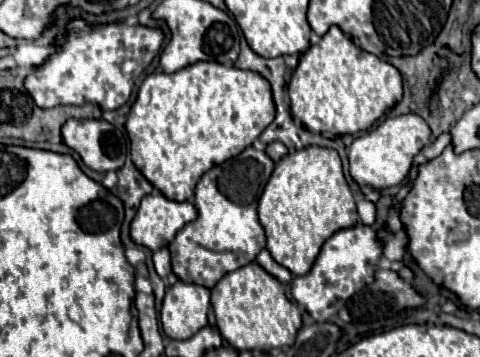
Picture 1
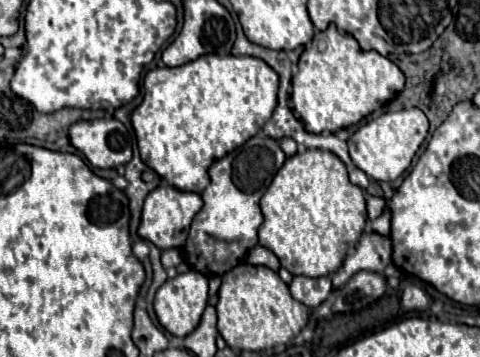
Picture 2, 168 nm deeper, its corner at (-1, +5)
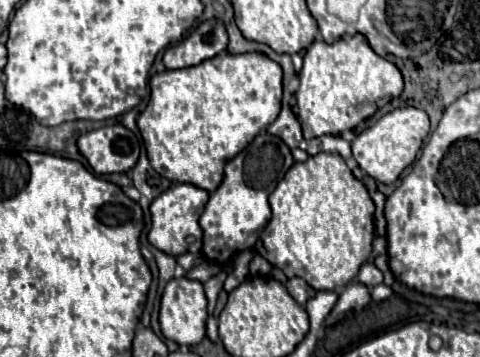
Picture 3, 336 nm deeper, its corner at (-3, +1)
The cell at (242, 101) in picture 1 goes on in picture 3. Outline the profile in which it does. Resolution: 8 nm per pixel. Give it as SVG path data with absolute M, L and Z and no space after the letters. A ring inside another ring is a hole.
M260 53L216 55L196 67L158 73L150 79L150 101L138 117L148 161L172 183L190 183L212 193L228 159L278 117L280 99L282 69Z

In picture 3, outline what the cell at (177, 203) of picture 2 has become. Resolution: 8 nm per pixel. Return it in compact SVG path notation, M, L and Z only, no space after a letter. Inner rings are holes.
M178 183L172 185L168 191L164 191L164 195L158 195L152 205L150 205L150 217L152 217L152 229L148 233L148 241L164 251L166 255L178 257L182 253L188 251L188 243L186 237L192 235L196 239L202 239L202 229L198 225L198 217L204 211L204 205L208 201L208 193L204 189L198 189L194 185L188 183Z

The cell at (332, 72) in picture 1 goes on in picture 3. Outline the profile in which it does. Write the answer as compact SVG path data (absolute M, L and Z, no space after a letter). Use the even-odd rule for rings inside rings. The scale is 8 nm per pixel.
M356 33L352 37L342 37L332 45L314 41L304 55L302 71L296 71L296 81L292 87L292 112L302 123L304 139L314 139L320 135L340 135L346 129L354 129L380 107L392 99L398 99L404 91L404 81L398 67L376 55L366 37Z

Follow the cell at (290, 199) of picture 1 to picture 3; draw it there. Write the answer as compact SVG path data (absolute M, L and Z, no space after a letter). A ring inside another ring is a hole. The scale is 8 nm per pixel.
M318 153L302 163L294 163L270 193L268 201L272 219L260 237L260 255L282 269L286 277L302 277L316 291L334 291L346 287L358 275L360 265L368 261L374 239L374 203L366 187L352 175L340 155Z

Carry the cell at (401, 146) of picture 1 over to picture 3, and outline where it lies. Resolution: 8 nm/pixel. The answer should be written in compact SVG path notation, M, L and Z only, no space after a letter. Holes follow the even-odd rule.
M416 107L394 109L386 113L380 121L376 121L372 127L364 129L352 141L352 153L362 171L366 171L370 177L374 177L380 183L390 185L416 159L416 153L420 151L428 131L430 131L430 121L428 121L428 115L424 115L424 111Z

